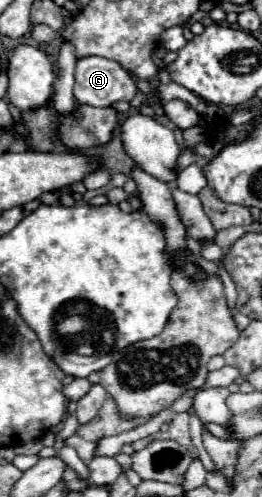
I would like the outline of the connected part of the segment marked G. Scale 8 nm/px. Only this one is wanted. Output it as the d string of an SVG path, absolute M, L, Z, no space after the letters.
M97 55L77 59L73 95L79 103L109 107L113 101L131 101L137 91L133 79L117 61Z

